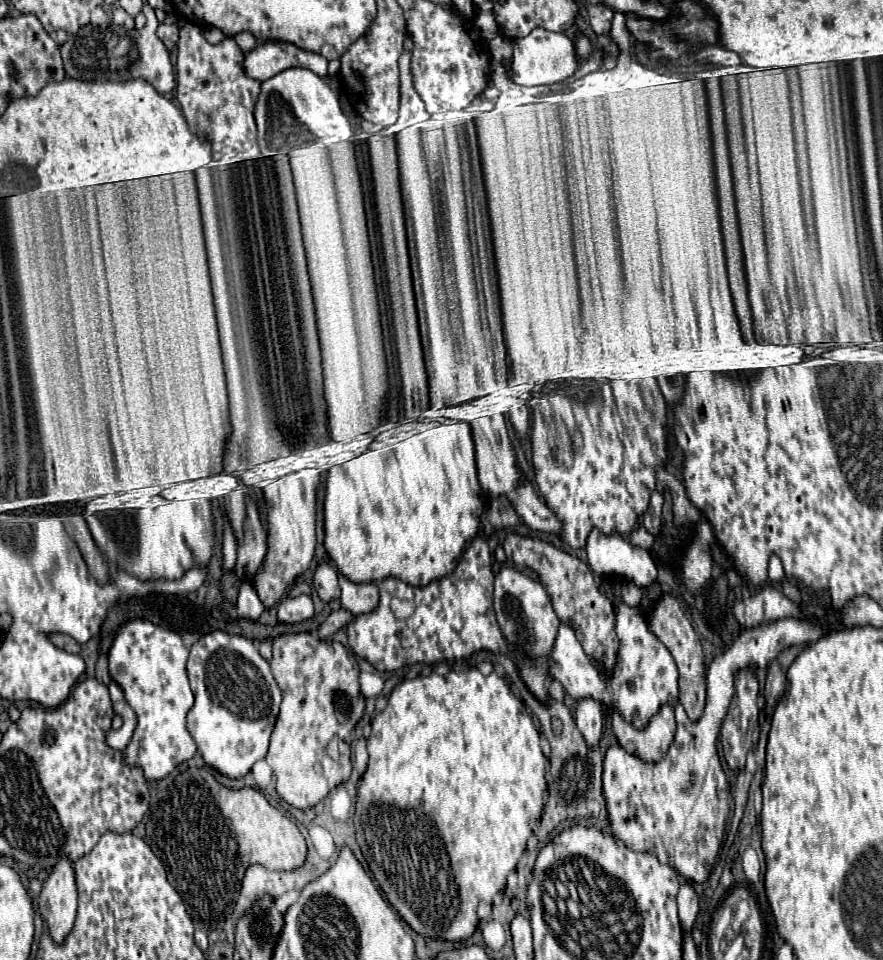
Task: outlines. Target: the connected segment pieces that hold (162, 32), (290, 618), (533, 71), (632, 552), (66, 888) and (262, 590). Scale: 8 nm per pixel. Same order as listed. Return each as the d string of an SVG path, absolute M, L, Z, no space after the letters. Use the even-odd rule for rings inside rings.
M160 24L158 26L158 30L156 30L156 34L158 34L158 38L164 42L164 46L172 52L174 50L174 46L176 46L176 42L178 42L178 24Z
M298 596L298 598L286 598L278 604L278 622L284 624L298 624L314 616L314 606L310 596Z
M536 28L526 38L514 40L512 46L514 46L512 72L514 72L516 84L540 86L540 84L562 82L562 80L574 76L574 72L578 68L574 40L570 40L566 34L556 34L556 32L548 32L544 28Z
M594 528L586 542L588 564L600 576L619 576L640 586L648 586L656 580L656 566L648 554L638 546L632 546L620 534L604 534Z
M60 860L38 896L38 910L54 944L62 944L70 934L76 918L76 902L78 892L72 862Z
M300 470L288 476L282 476L268 484L264 492L266 518L268 518L268 536L266 536L266 556L262 568L250 576L250 584L258 592L264 608L272 608L286 588L310 568L314 556L314 516L316 516L316 488L320 482L318 470Z

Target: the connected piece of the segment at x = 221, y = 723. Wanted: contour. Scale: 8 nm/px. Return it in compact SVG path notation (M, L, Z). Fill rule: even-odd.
M216 630L202 636L190 648L186 670L190 678L190 688L196 698L194 708L188 712L188 730L198 744L198 752L202 754L204 762L216 768L222 776L242 778L244 774L250 772L256 760L262 760L266 756L270 732L276 724L278 706L282 702L282 694L270 672L270 664L258 654L252 640Z

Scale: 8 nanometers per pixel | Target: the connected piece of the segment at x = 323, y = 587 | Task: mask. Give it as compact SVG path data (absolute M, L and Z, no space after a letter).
M324 562L314 572L314 588L322 602L334 602L340 598L338 572L330 562Z

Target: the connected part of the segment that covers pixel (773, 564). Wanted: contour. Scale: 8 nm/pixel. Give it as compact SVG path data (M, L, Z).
M776 554L770 556L770 562L768 562L768 576L770 576L770 580L774 580L774 582L780 582L780 580L784 578L782 562L780 562L780 558L778 558Z

